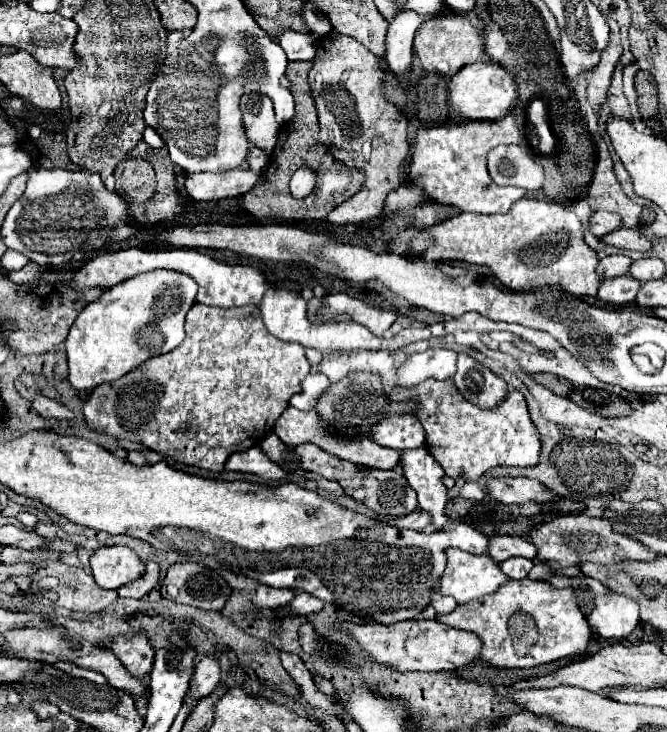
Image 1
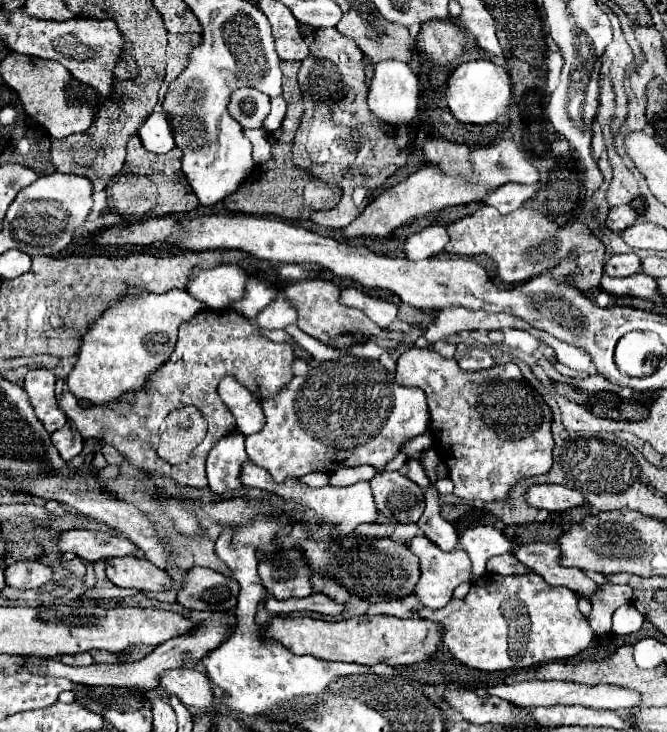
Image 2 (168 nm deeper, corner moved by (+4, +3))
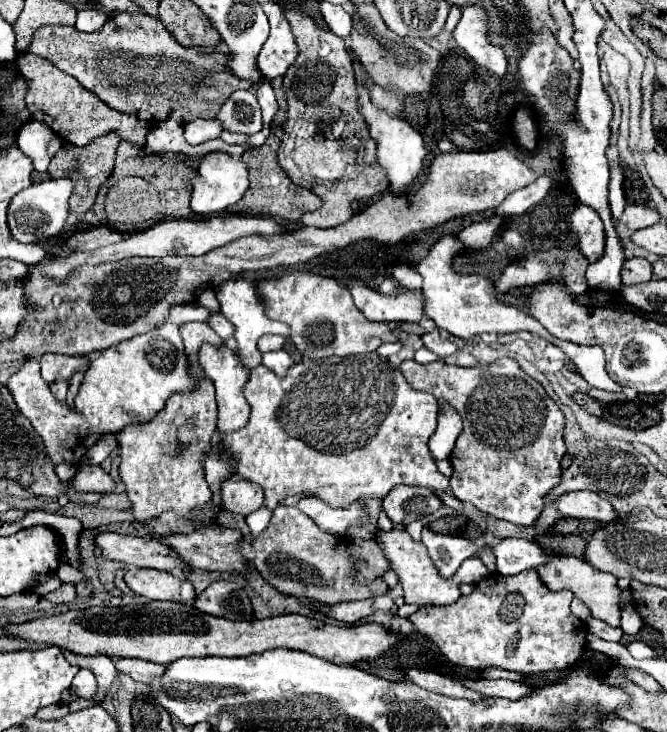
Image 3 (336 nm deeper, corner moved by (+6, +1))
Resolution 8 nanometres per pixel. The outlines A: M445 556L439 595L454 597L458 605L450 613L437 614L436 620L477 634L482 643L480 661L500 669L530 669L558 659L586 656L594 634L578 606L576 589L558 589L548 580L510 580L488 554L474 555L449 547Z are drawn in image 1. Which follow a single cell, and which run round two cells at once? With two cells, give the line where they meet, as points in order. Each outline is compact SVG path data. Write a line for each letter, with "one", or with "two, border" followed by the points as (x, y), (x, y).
A: two, border (510, 580), (505, 581), (490, 594), (458, 604)

